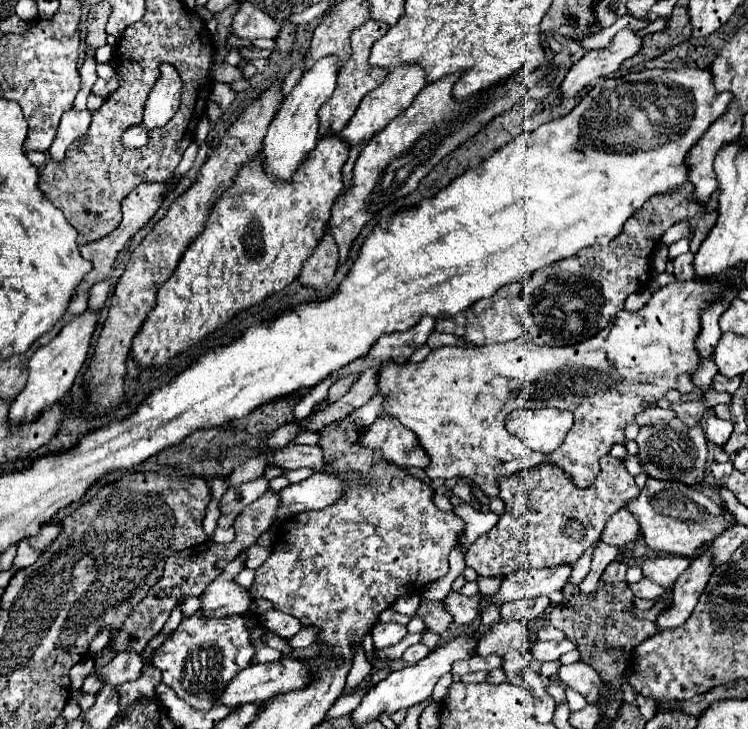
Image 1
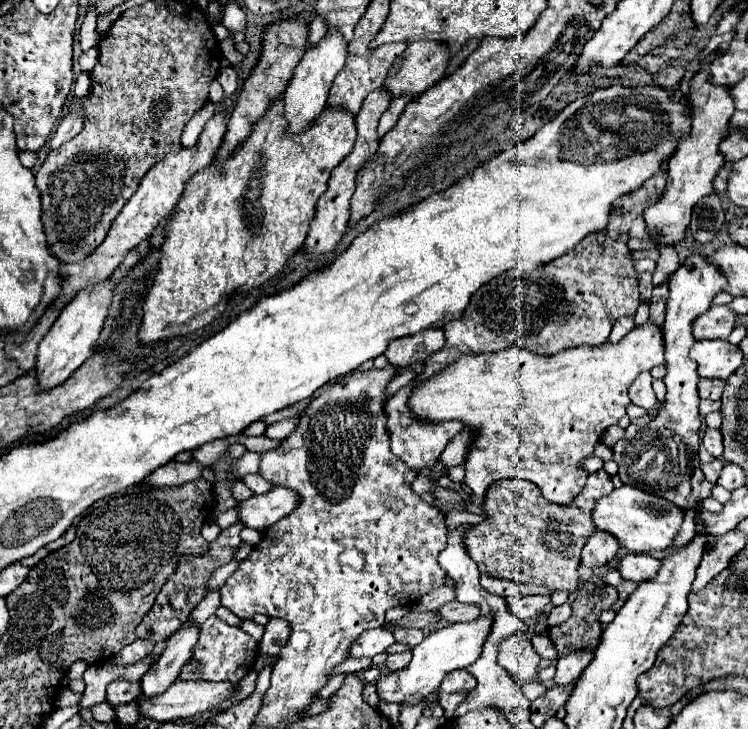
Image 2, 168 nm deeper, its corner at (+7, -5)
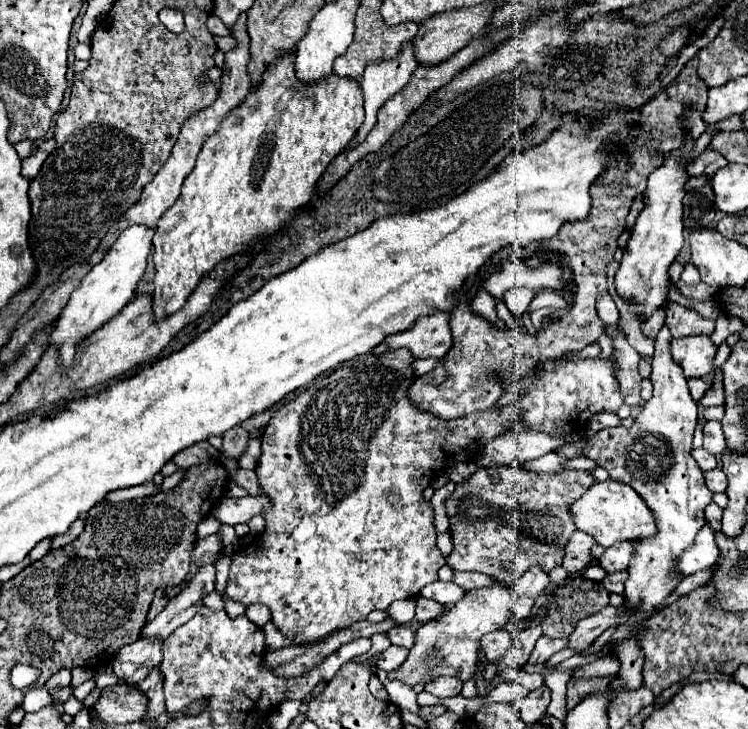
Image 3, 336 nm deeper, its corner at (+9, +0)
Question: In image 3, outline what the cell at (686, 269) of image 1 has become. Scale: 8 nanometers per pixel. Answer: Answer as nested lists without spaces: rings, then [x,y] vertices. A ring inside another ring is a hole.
[[[657,309],[647,321],[643,321],[641,331],[643,331],[645,337],[649,337],[649,339],[655,339],[655,337],[657,337],[659,329],[663,327],[663,313],[665,313],[663,309]]]

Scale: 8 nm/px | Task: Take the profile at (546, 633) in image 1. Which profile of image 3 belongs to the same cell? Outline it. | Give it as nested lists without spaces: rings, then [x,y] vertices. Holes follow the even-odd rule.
[[[539,637],[537,643],[535,643],[535,649],[529,657],[529,663],[531,665],[537,665],[537,663],[547,663],[551,659],[551,655],[555,655],[557,651],[565,649],[567,647],[567,639],[551,639],[551,637]]]

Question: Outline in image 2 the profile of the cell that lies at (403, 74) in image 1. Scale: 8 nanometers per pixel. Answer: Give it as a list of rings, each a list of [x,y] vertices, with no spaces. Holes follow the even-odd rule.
[[[427,40],[411,42],[407,44],[405,52],[393,62],[383,82],[383,90],[391,98],[399,96],[417,98],[429,86],[443,78],[447,62],[449,54],[443,44]]]

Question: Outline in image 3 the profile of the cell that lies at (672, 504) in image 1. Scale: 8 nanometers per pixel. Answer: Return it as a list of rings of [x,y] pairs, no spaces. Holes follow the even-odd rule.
[[[607,479],[603,483],[593,483],[583,497],[571,503],[571,517],[575,519],[575,527],[591,535],[599,545],[609,547],[619,541],[633,541],[637,537],[653,537],[657,533],[653,515],[643,499],[625,483]]]

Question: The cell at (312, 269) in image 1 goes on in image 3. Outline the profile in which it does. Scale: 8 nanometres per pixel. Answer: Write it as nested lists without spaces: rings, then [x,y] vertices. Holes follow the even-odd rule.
[[[413,41],[403,43],[401,51],[395,57],[379,59],[379,61],[373,61],[365,67],[361,87],[363,87],[363,95],[365,95],[365,113],[367,115],[365,115],[363,127],[357,131],[355,139],[349,143],[351,147],[355,143],[361,143],[367,137],[367,133],[371,131],[371,127],[377,121],[377,111],[381,109],[381,105],[389,97],[399,93],[407,85],[407,81],[411,79],[413,71],[417,69],[419,63],[415,59],[411,43]]]

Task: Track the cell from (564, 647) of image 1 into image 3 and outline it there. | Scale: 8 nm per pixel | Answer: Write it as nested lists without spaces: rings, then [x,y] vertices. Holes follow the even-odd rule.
[[[499,629],[495,633],[483,635],[483,639],[479,641],[479,645],[481,645],[481,651],[485,653],[485,659],[489,663],[497,663],[507,653],[507,649],[511,647],[513,641],[515,641],[515,635],[511,635],[505,629]]]

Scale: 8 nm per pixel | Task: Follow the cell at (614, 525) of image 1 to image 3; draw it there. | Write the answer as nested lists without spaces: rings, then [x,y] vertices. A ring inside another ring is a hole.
[[[575,531],[571,535],[571,539],[567,541],[567,549],[565,549],[565,557],[563,557],[563,567],[569,573],[579,573],[583,571],[587,565],[591,565],[591,555],[589,549],[595,545],[593,537],[583,533],[583,531]]]

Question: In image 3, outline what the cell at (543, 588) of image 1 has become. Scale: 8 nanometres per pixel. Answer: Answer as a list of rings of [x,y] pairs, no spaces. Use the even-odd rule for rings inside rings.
[[[421,595],[415,599],[417,601],[417,611],[415,611],[415,621],[417,623],[427,623],[429,619],[433,619],[443,605],[431,601],[431,599],[423,599]]]

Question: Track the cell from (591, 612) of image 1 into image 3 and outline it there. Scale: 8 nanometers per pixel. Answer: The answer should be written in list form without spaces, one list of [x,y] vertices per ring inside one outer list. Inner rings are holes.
[[[569,575],[561,585],[551,585],[537,599],[537,607],[545,611],[545,617],[541,621],[543,635],[551,635],[551,637],[561,637],[563,635],[563,637],[567,637],[573,631],[573,627],[577,625],[579,619],[583,619],[587,615],[593,615],[607,605],[609,605],[609,593],[601,583],[587,581],[581,575]]]

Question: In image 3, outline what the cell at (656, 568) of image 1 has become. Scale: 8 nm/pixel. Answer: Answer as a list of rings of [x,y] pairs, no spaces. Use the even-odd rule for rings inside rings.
[[[629,541],[613,543],[613,545],[607,547],[605,553],[597,559],[597,565],[599,565],[601,569],[605,569],[607,573],[623,571],[623,569],[627,569],[631,555],[633,555],[633,545],[631,545]]]

